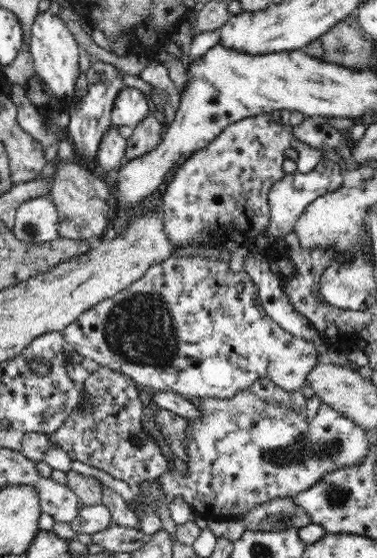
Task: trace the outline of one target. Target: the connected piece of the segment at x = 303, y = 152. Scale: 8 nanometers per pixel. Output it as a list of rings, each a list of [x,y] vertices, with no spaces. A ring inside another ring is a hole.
[[[271,114],[247,117],[232,125],[227,125],[205,149],[192,153],[174,171],[172,181],[166,187],[166,193],[162,199],[162,211],[164,212],[165,234],[169,237],[171,244],[174,247],[186,245],[186,243],[192,243],[194,239],[202,237],[204,233],[212,235],[214,239],[222,239],[230,230],[241,231],[247,239],[264,235],[271,219],[269,192],[273,185],[286,175],[282,164],[285,160],[285,151],[290,149],[296,150],[296,154],[298,154],[297,164],[301,173],[314,171],[318,163],[327,156],[323,150],[312,148],[301,142],[293,133],[290,123],[278,124]]]

